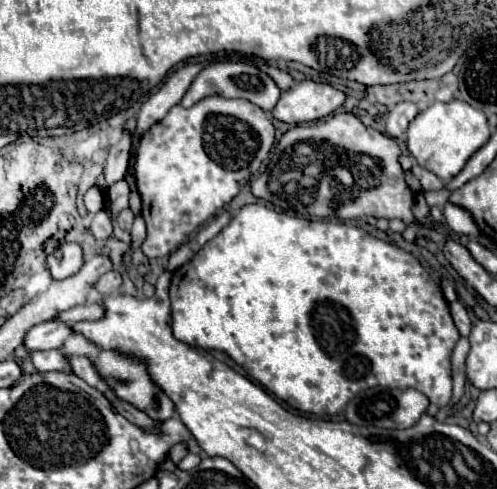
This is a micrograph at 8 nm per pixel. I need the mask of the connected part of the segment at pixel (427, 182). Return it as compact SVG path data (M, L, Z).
M414 165L414 167L412 167L412 173L414 173L416 179L422 183L422 191L442 191L442 189L446 189L444 183L442 183L434 173L426 171L426 169L420 167L420 165Z

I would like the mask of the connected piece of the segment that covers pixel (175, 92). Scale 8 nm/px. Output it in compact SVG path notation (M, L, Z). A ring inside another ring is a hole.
M192 63L192 65L184 65L180 69L176 69L174 75L170 75L166 79L166 83L162 85L162 89L158 93L154 93L140 109L136 121L136 131L132 133L132 143L138 145L140 135L146 133L154 123L162 121L166 117L166 113L178 105L184 97L184 93L188 91L190 83L194 81L194 77L200 73L202 65L200 63Z

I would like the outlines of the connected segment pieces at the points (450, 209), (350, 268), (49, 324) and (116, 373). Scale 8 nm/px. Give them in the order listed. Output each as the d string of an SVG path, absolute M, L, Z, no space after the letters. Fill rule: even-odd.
M446 203L444 205L444 217L446 217L446 225L450 231L454 231L458 235L472 235L472 237L480 235L472 215L466 209L452 205L452 203Z
M264 203L244 205L232 221L212 239L208 241L192 261L184 263L172 275L170 285L170 301L172 301L172 329L174 337L186 345L202 347L202 349L218 349L232 357L234 363L244 367L256 381L260 381L270 393L282 399L286 405L304 411L322 415L342 413L346 403L360 391L370 387L414 387L422 391L430 399L428 415L436 415L440 407L444 407L452 397L452 349L460 339L458 329L452 321L450 307L442 295L440 285L428 275L428 271L420 265L420 261L406 253L404 249L385 240L376 239L356 226L345 224L337 219L309 221L294 213L280 211L266 206Z
M58 319L52 321L44 321L36 327L32 327L24 339L24 347L28 351L42 351L42 349L60 349L66 341L66 337L70 337L74 333L74 329Z
M98 351L98 357L92 361L94 367L98 367L98 375L102 375L102 379L106 379L106 383L110 383L110 389L114 391L114 395L118 395L118 399L134 405L136 409L142 409L144 413L148 413L154 419L166 421L174 415L176 407L172 403L172 399L150 379L150 373L146 371L146 363L142 363L142 359L134 359L130 355L122 355L118 351Z

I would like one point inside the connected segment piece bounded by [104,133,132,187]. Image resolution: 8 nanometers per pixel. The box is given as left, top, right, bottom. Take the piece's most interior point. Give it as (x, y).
(117, 163)

